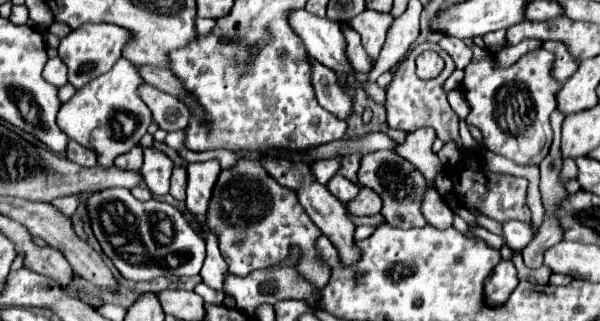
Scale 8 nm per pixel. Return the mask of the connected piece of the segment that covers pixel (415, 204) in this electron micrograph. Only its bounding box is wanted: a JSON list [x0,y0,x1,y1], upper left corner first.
[359,151,427,229]

